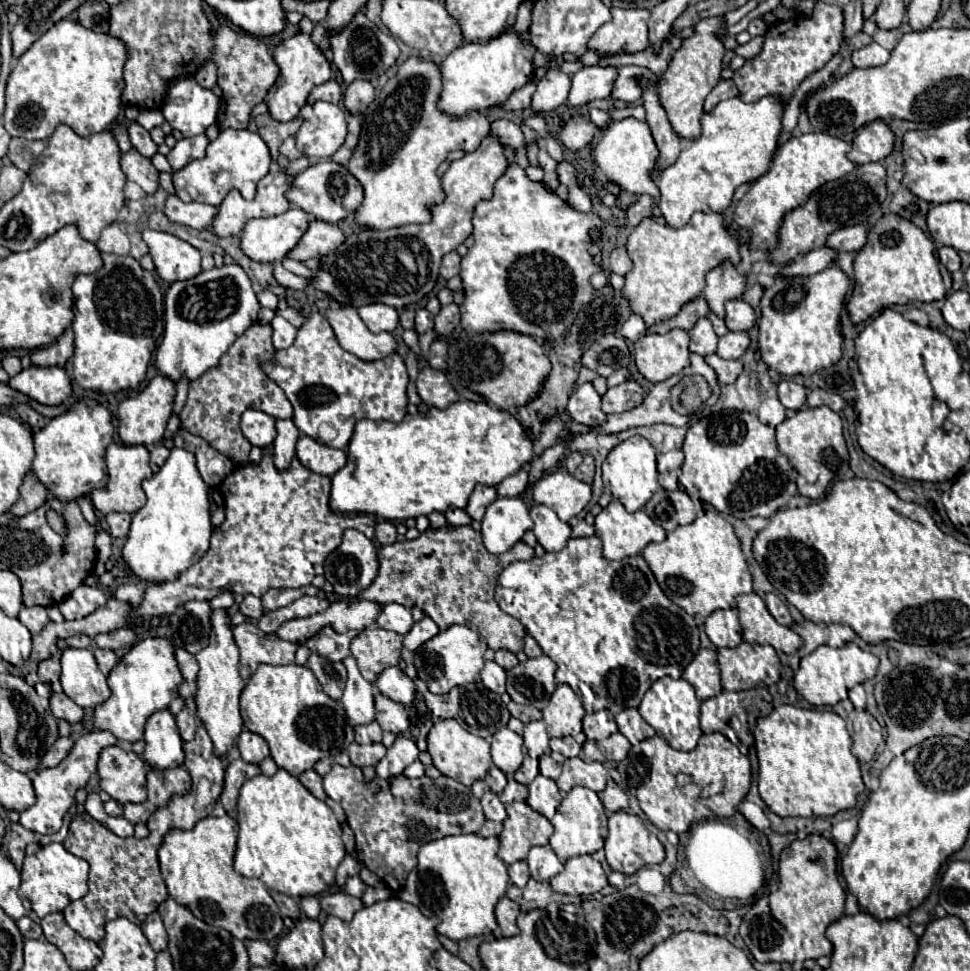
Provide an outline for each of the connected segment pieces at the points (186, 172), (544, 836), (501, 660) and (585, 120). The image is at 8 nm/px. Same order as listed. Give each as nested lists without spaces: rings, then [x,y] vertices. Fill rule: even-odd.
[[[225,129],[219,133],[215,141],[207,145],[207,153],[203,159],[191,161],[187,167],[173,173],[175,195],[185,203],[193,199],[215,207],[225,199],[225,193],[229,193],[229,189],[239,189],[243,197],[253,197],[257,181],[261,181],[261,177],[265,177],[269,171],[269,163],[271,163],[271,155],[265,141],[261,141],[259,133],[251,133],[247,129],[243,131]],[[189,187],[197,189],[197,197],[189,195]]]
[[[521,801],[507,805],[507,813],[509,817],[503,821],[503,831],[499,835],[499,859],[511,865],[525,859],[531,847],[547,845],[553,825],[547,817],[529,809],[529,805]]]
[[[499,649],[497,653],[495,653],[495,663],[497,665],[501,665],[503,669],[511,669],[511,667],[515,667],[519,661],[517,661],[517,657],[511,653],[511,651],[505,651],[505,649]]]
[[[575,115],[569,121],[561,121],[561,131],[559,131],[559,141],[571,149],[571,151],[579,151],[583,149],[587,143],[597,141],[601,137],[601,129],[589,121],[589,117],[583,115]]]

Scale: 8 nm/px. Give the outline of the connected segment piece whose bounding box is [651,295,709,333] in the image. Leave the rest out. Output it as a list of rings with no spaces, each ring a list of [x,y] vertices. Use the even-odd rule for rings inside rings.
[[[699,295],[697,299],[685,303],[685,305],[681,307],[681,311],[679,311],[673,319],[667,319],[667,321],[655,325],[651,331],[655,331],[655,333],[667,333],[667,331],[671,331],[671,329],[675,329],[675,327],[689,331],[689,329],[693,329],[695,321],[701,319],[701,317],[705,317],[707,313],[709,313],[709,305],[707,305],[705,297]]]

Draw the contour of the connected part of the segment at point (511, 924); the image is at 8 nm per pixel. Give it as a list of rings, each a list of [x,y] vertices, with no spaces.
[[[503,897],[495,905],[495,917],[497,917],[497,923],[499,923],[505,937],[513,937],[519,933],[519,927],[515,923],[517,915],[519,915],[519,905],[507,897]]]

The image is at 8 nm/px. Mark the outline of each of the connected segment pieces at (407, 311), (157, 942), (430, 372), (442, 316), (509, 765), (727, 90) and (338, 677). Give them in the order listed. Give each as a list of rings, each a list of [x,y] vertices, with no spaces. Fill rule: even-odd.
[[[413,307],[399,309],[399,323],[403,325],[403,329],[413,329],[413,319],[415,319],[415,309]]]
[[[155,911],[151,913],[145,923],[141,925],[141,931],[145,933],[145,937],[149,939],[153,951],[165,951],[167,949],[167,933],[165,933],[165,927],[163,927],[163,921],[161,921],[161,915]]]
[[[425,367],[419,371],[417,393],[425,405],[439,407],[439,409],[445,409],[447,405],[459,401],[459,393],[449,383],[447,375],[433,367]]]
[[[455,303],[443,307],[435,317],[435,331],[439,337],[447,337],[459,325],[459,307]]]
[[[499,729],[493,737],[491,737],[491,757],[493,763],[505,773],[505,775],[513,775],[523,761],[523,737],[505,729]]]
[[[731,79],[729,81],[719,81],[717,87],[705,99],[705,111],[709,113],[719,101],[725,101],[725,99],[731,99],[731,97],[737,97],[737,95],[739,95],[739,91],[737,91],[737,87]]]
[[[313,653],[309,657],[309,661],[307,661],[307,667],[313,671],[313,675],[321,683],[323,691],[331,699],[339,701],[341,695],[343,695],[343,689],[345,689],[345,681],[347,681],[347,669],[345,669],[345,665],[329,661],[329,659]]]

